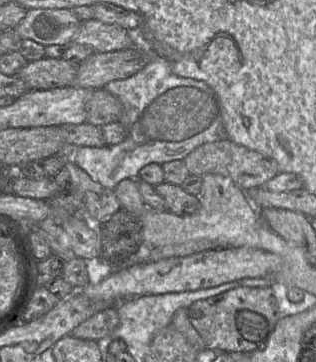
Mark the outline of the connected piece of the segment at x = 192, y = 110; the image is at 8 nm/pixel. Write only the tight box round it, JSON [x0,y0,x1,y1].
[61,55,225,190]

